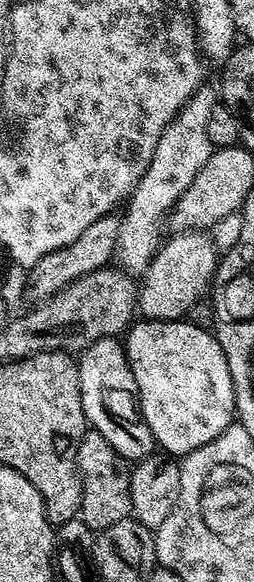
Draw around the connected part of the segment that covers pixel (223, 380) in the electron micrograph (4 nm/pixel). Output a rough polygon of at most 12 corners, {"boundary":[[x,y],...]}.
{"boundary":[[138,320],[126,359],[167,455],[235,421],[228,360],[189,320]]}

